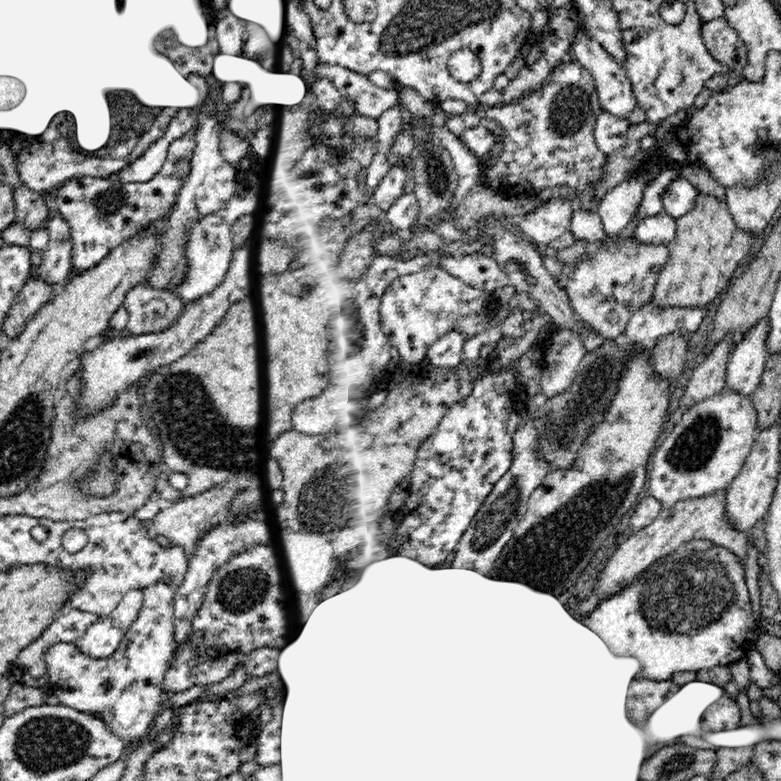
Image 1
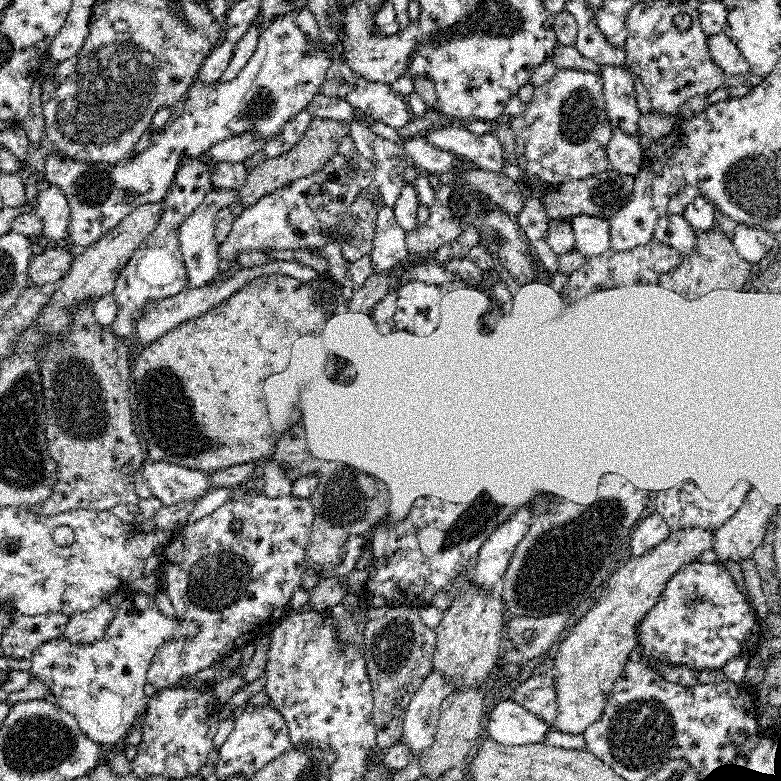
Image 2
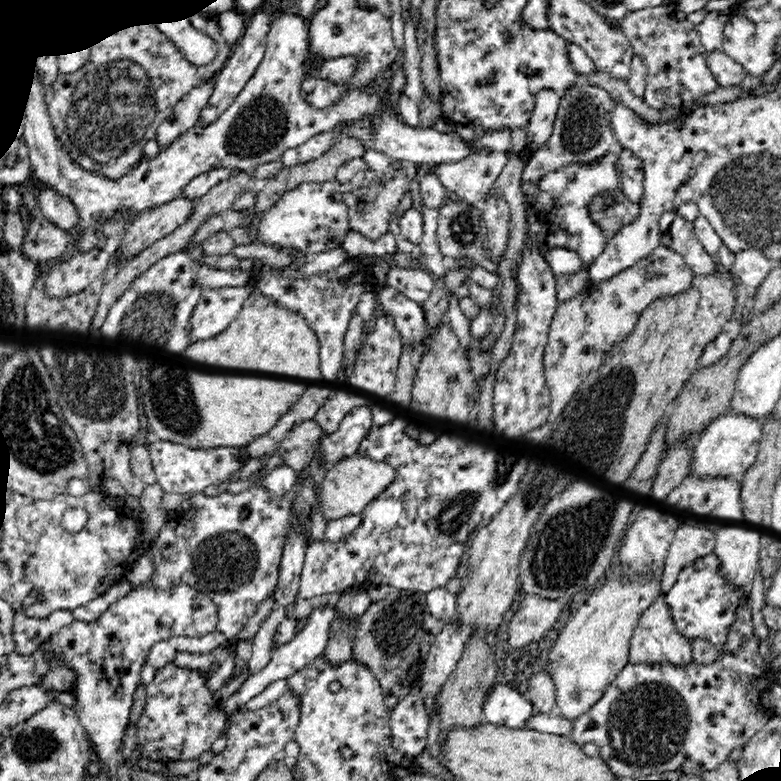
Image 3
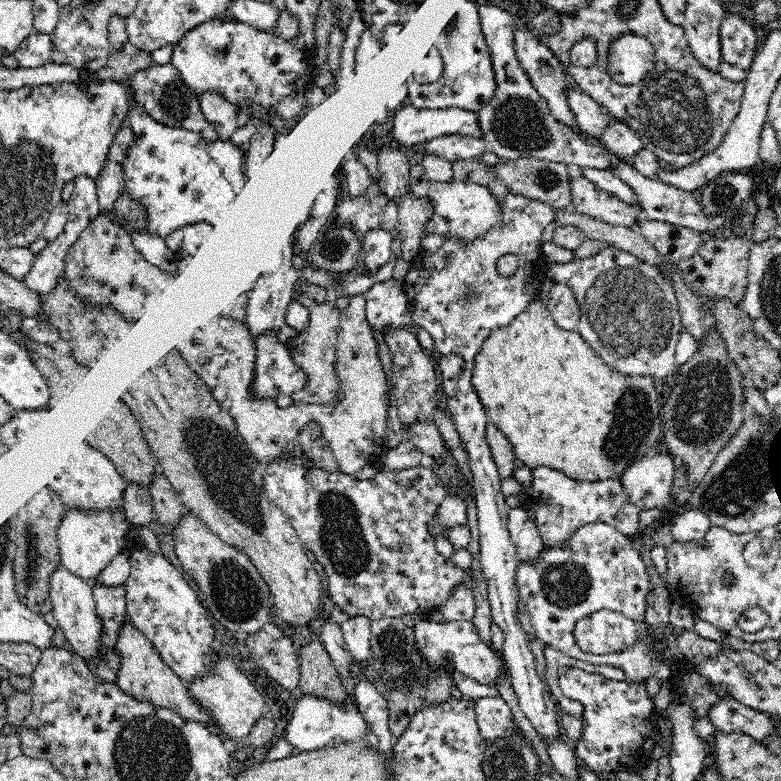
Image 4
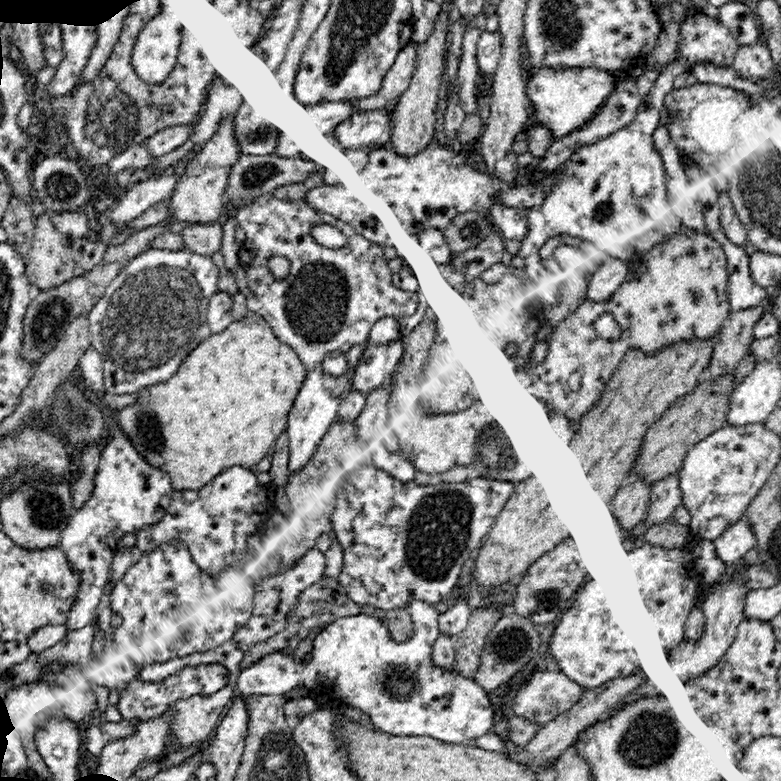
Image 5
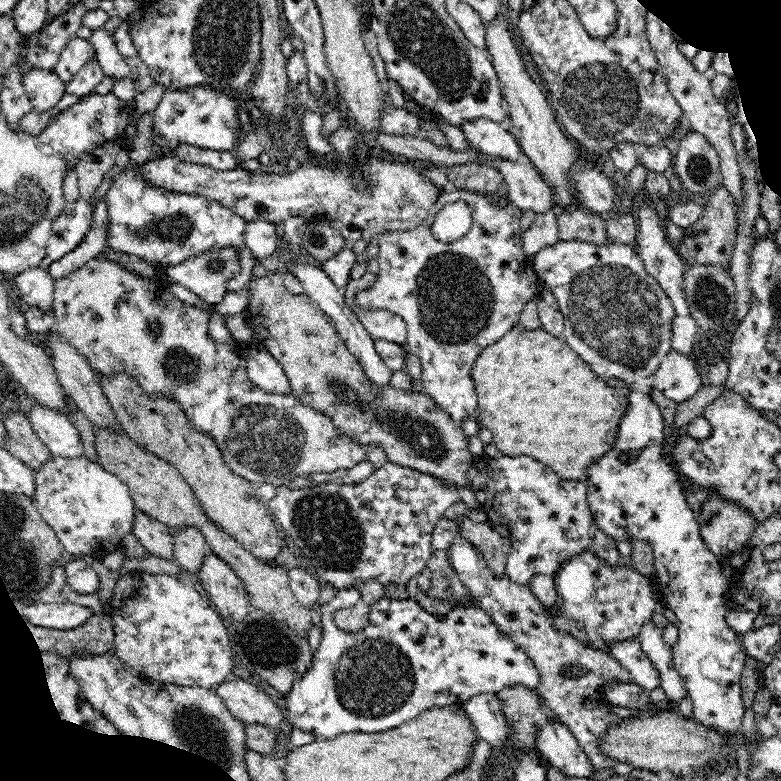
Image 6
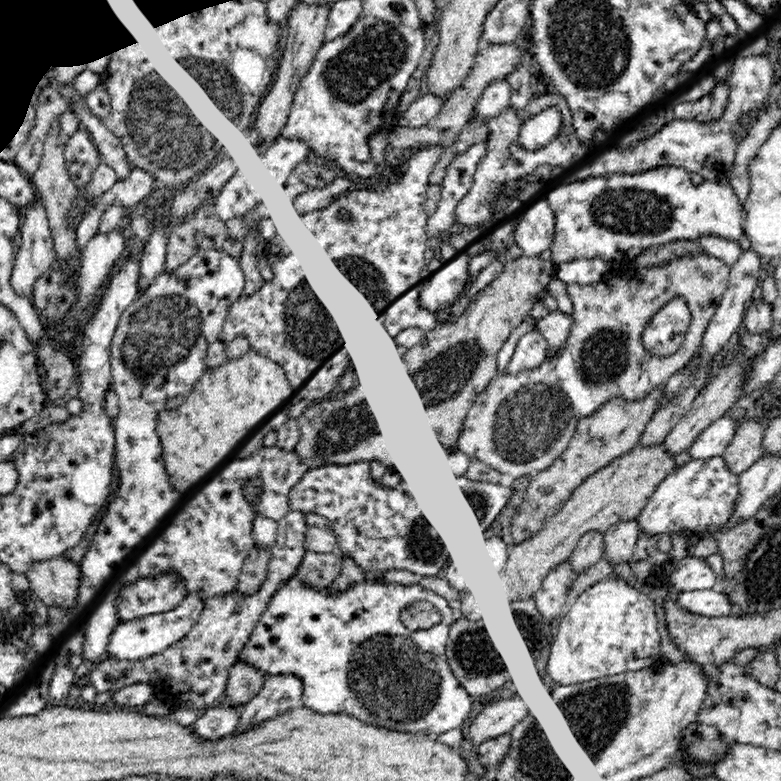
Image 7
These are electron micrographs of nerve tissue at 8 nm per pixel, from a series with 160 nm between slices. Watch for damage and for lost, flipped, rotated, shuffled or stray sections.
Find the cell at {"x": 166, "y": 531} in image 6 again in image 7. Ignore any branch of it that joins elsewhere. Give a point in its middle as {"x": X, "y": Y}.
{"x": 619, "y": 543}

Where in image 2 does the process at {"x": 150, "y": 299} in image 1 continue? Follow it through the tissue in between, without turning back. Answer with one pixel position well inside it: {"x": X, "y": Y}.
{"x": 158, "y": 318}

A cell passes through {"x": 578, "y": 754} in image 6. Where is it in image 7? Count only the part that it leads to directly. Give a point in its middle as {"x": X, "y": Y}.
{"x": 221, "y": 721}

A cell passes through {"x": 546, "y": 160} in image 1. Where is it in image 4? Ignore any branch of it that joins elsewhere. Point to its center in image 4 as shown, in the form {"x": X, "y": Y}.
{"x": 164, "y": 99}

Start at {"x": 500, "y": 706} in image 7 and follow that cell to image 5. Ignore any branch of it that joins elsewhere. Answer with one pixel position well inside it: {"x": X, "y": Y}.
{"x": 551, "y": 693}

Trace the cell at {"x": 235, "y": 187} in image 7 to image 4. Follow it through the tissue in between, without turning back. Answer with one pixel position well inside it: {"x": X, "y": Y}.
{"x": 410, "y": 128}

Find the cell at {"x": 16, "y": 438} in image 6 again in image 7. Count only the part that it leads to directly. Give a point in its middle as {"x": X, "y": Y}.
{"x": 746, "y": 449}

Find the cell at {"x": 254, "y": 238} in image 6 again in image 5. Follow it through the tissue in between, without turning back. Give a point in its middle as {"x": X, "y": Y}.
{"x": 514, "y": 223}

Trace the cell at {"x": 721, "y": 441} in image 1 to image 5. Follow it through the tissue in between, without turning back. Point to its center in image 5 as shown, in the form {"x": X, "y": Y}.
{"x": 734, "y": 544}

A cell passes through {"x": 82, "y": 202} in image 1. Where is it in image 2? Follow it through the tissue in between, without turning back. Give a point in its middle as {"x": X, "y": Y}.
{"x": 289, "y": 71}

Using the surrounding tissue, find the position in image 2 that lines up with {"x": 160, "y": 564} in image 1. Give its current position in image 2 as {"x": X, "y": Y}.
{"x": 142, "y": 556}

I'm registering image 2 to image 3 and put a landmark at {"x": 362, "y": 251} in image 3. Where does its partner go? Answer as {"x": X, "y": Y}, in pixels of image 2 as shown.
{"x": 364, "y": 243}

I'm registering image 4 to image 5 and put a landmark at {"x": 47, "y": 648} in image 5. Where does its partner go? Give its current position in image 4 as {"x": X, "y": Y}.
{"x": 723, "y": 642}

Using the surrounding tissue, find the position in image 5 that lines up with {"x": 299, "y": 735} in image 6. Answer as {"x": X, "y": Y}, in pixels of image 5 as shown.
{"x": 473, "y": 740}

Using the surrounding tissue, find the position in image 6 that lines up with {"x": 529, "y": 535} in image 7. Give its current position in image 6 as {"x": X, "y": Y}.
{"x": 257, "y": 551}

